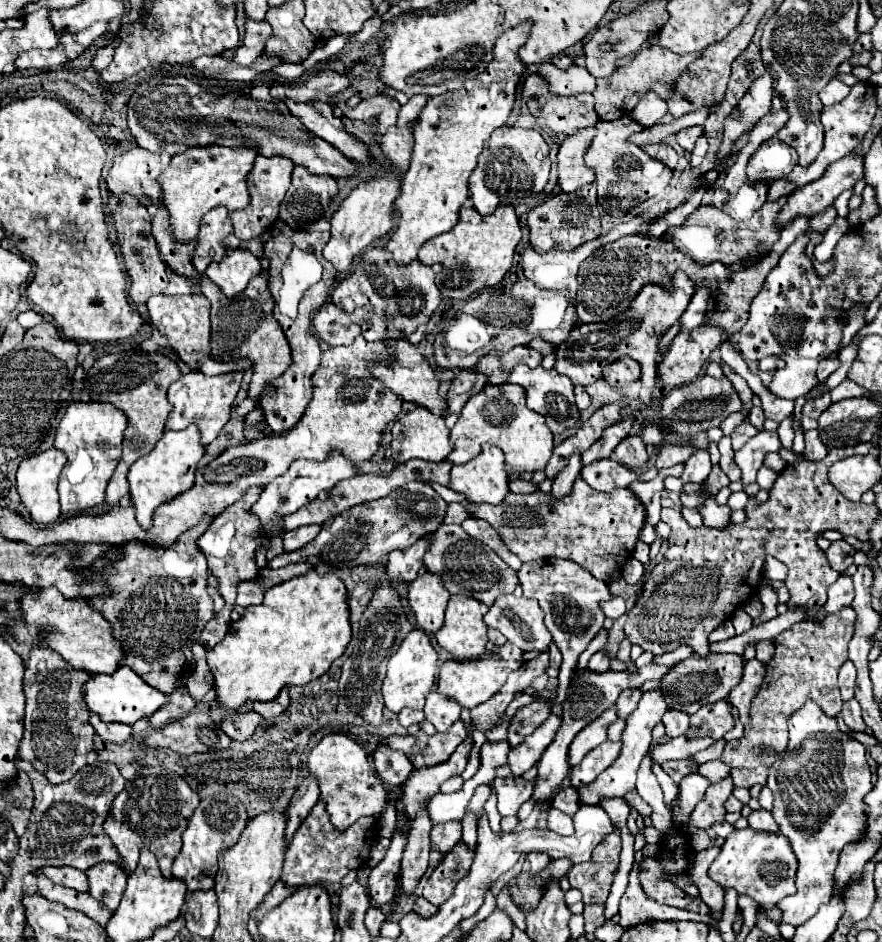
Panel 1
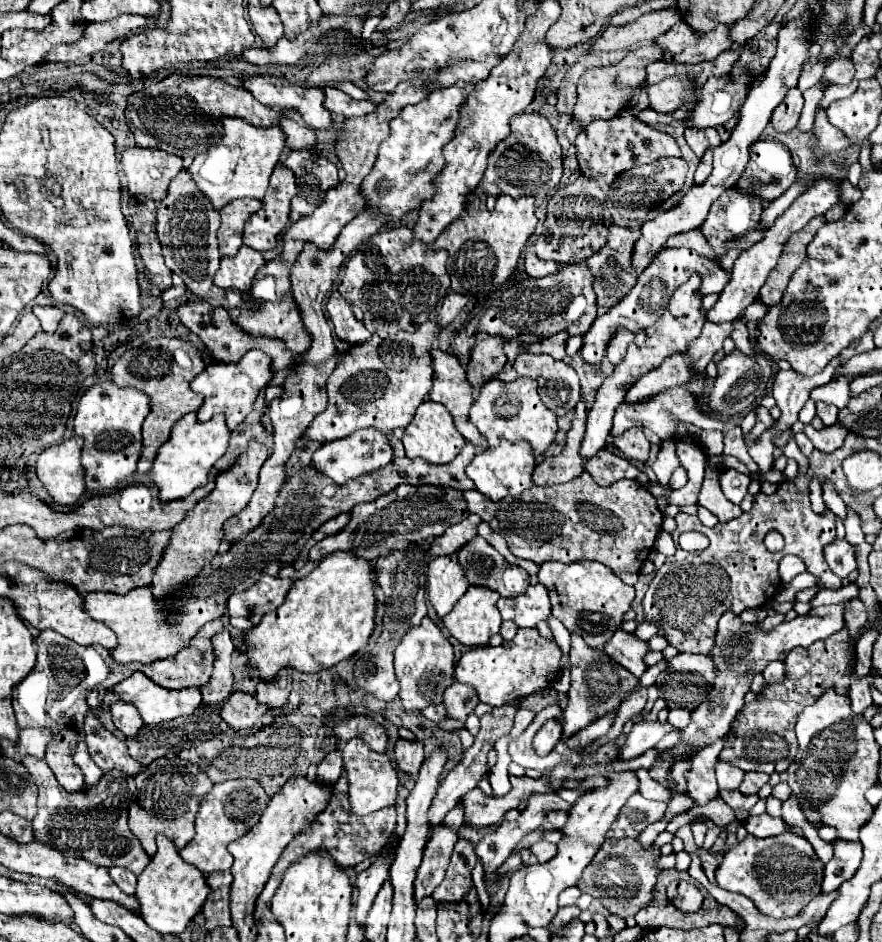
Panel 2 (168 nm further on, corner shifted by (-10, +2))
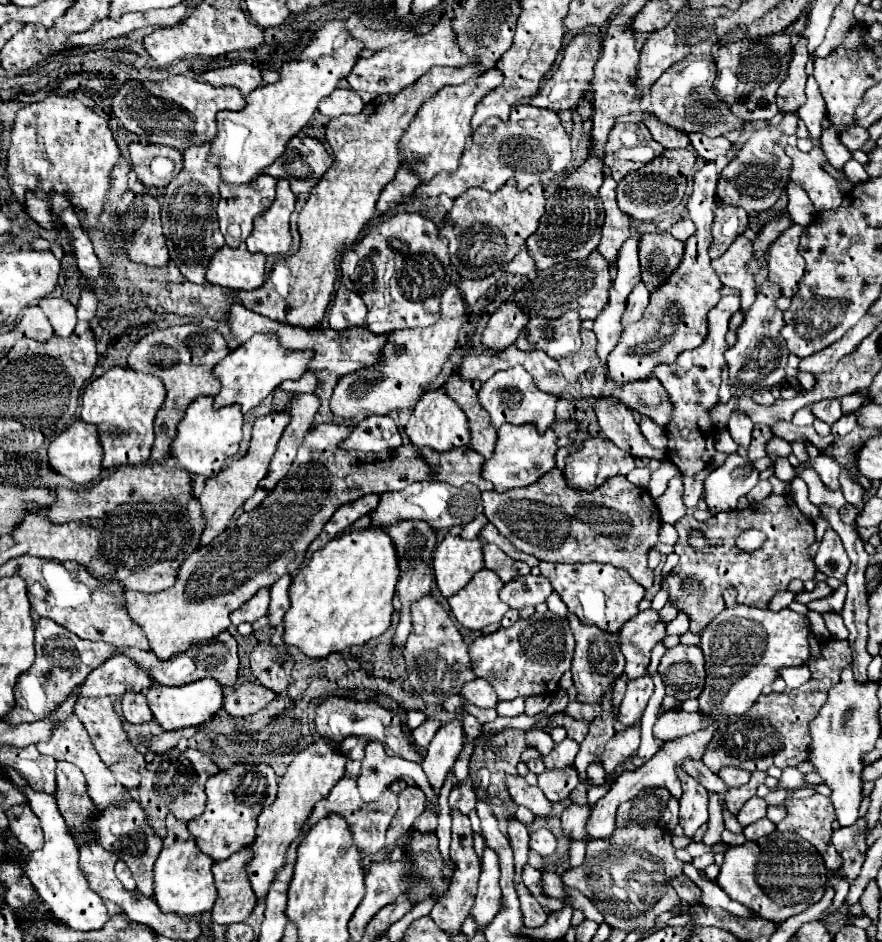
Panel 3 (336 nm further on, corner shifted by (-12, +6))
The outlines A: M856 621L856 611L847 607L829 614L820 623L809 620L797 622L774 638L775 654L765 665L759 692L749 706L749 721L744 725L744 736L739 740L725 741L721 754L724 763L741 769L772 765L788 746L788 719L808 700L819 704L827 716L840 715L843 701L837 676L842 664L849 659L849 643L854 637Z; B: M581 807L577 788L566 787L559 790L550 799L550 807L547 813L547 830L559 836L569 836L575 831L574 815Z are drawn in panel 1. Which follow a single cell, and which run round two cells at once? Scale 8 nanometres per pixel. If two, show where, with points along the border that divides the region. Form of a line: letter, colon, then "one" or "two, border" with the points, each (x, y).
A: one
B: two, border (550, 806), (556, 807), (561, 812), (573, 817)

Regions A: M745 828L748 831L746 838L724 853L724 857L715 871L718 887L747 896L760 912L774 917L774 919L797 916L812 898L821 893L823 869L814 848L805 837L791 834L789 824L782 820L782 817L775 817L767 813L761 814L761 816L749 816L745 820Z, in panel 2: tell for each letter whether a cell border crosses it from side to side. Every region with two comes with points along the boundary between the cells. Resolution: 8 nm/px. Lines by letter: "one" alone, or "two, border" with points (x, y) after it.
A: two, border (788, 831), (767, 837), (757, 837), (748, 834)

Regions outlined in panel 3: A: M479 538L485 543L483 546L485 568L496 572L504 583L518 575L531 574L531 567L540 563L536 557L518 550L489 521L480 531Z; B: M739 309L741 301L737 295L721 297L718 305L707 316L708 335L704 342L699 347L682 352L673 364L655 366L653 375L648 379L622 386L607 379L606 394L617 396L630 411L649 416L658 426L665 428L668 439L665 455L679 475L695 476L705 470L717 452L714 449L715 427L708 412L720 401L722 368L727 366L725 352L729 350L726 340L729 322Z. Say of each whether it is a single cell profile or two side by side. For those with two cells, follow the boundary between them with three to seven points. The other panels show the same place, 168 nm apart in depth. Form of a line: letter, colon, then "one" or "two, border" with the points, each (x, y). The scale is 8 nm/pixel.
A: two, border (485, 543), (495, 543), (507, 555), (524, 561), (531, 566)
B: two, border (653, 374), (665, 389), (667, 402), (671, 408), (665, 427)

